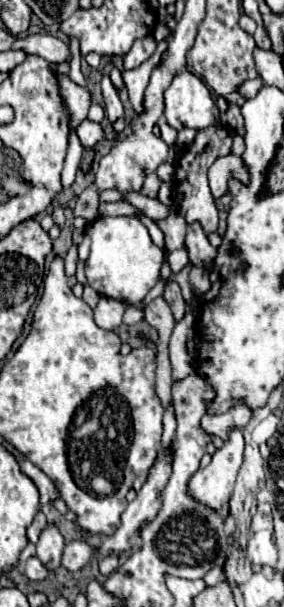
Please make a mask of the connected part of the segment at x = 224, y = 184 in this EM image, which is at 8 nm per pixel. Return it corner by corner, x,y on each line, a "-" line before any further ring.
228,154
216,158
216,162
208,168
208,186
214,198
220,198
222,194
228,192
228,180
230,176
236,176
244,184
248,182
248,172
244,168
244,162
240,156

